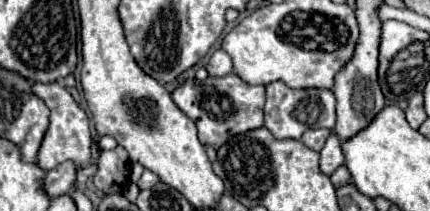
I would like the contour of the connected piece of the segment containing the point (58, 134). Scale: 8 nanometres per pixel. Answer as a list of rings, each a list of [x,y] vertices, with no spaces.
[[[36,83],[32,85],[34,95],[38,95],[50,109],[50,127],[44,135],[44,141],[38,149],[38,165],[46,171],[54,169],[62,161],[72,159],[76,167],[84,167],[90,163],[90,125],[88,125],[88,115],[84,109],[74,101],[74,97],[62,87],[60,83]]]

